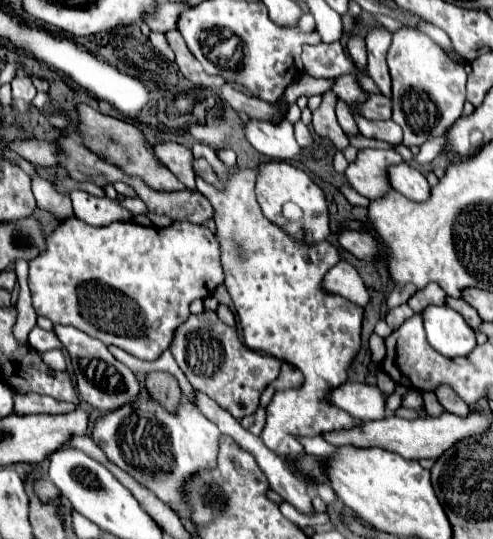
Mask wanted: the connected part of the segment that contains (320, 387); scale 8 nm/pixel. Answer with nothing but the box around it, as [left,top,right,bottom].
[197,168,363,456]

